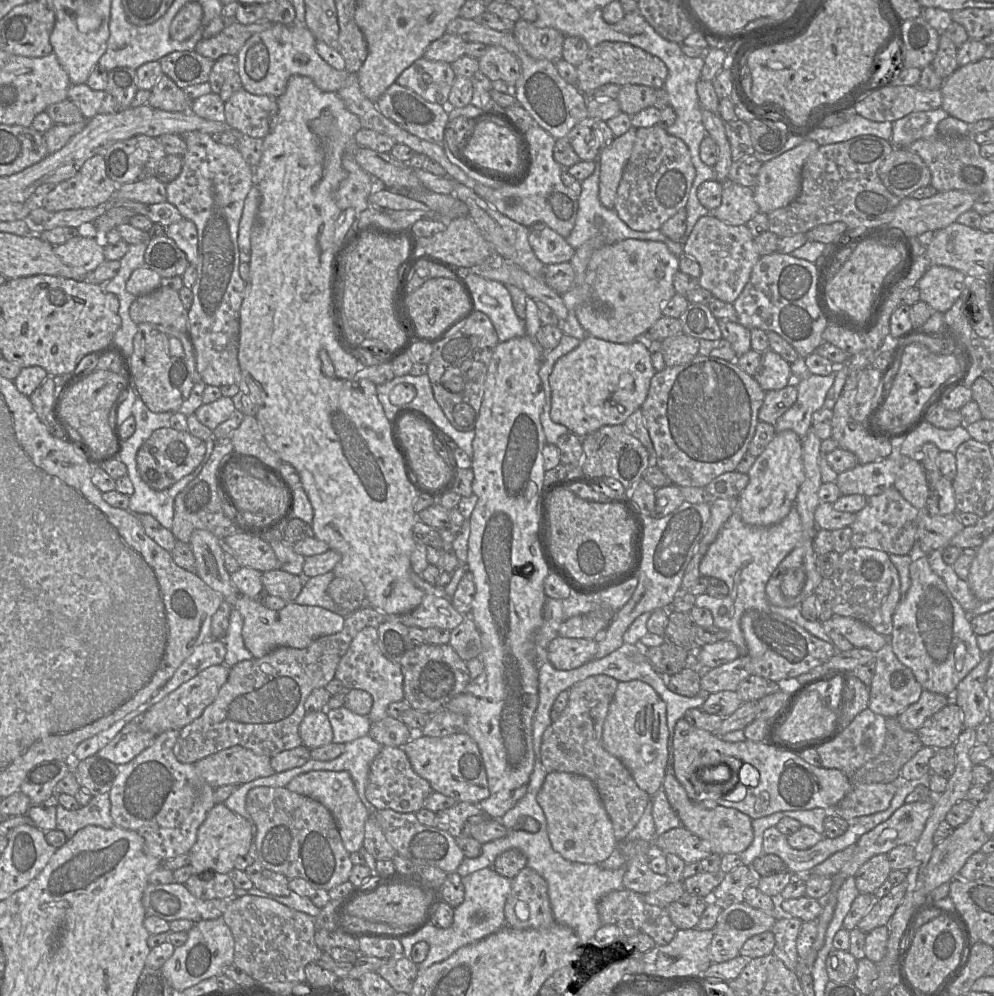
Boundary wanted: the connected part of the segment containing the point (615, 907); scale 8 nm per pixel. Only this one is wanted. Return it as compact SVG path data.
M629 889L614 890L605 894L599 900L597 909L602 925L618 926L623 932L623 938L645 933L655 941L656 945L666 945L678 930L666 907L648 904L643 900L642 895Z

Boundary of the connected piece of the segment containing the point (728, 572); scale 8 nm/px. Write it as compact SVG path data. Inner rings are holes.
M795 506L779 523L770 526L751 526L744 523L735 511L725 522L715 541L709 546L699 565L699 572L704 577L715 577L726 583L729 592L725 598L718 599L707 593L695 597L694 606L710 610L716 627L727 633L727 640L733 642L739 656L748 654L748 648L741 629L741 617L748 610L772 612L798 624L815 637L832 643L819 620L805 619L799 606L780 607L772 605L766 596L766 584L782 560L799 544L802 537L802 524ZM725 607L728 614L721 616L719 609Z

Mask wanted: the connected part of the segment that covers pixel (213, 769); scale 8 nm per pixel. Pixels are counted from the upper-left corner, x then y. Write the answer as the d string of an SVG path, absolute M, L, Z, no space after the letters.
M233 746L219 751L194 763L200 776L214 789L226 785L242 785L258 778L275 773L270 764L270 757L257 755L241 746Z

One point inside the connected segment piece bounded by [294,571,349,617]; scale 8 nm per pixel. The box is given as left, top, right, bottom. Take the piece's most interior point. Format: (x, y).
(314, 593)

